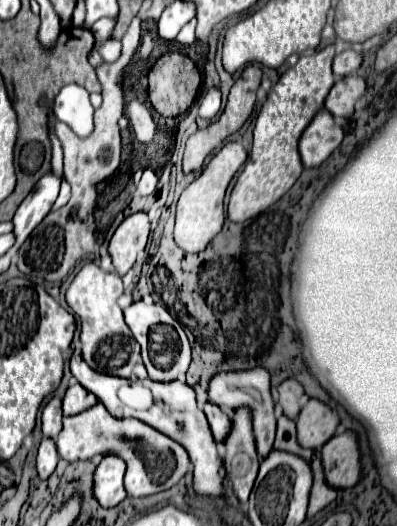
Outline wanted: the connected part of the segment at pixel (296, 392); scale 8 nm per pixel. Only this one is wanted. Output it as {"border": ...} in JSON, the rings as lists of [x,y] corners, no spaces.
{"border":[[[294,377],[292,379],[286,379],[280,383],[278,387],[278,393],[280,393],[280,405],[284,409],[284,413],[290,417],[290,419],[296,419],[298,413],[300,413],[300,401],[304,397],[304,387],[300,381],[296,381]]]}

